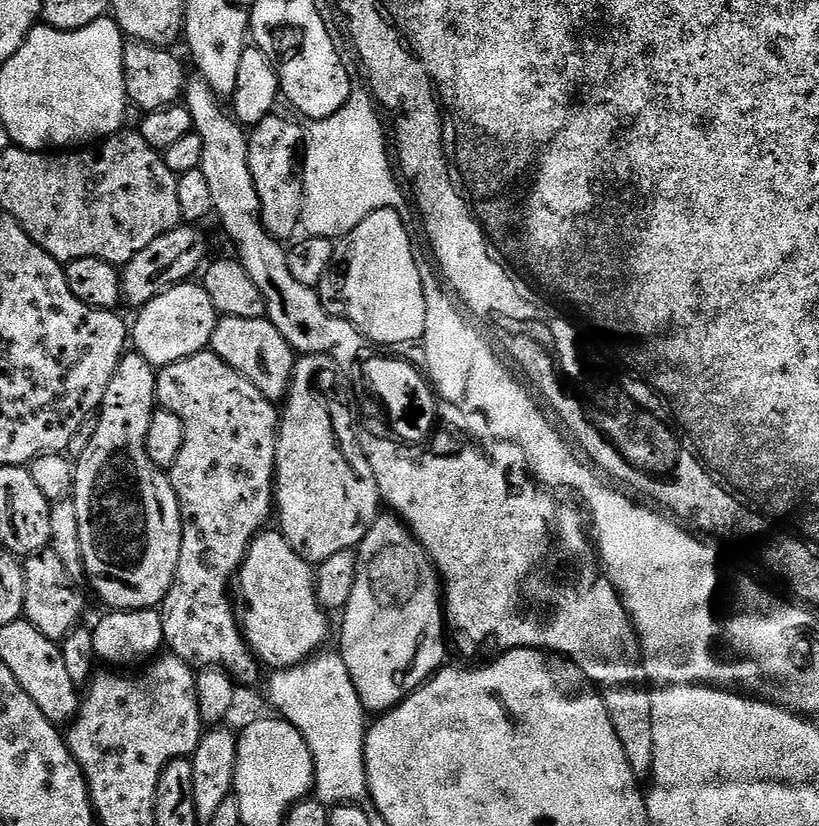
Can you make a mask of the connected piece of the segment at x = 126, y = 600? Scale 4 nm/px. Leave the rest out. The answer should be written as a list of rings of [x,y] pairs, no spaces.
[[[135,350],[120,359],[110,386],[106,386],[90,442],[74,464],[70,498],[78,510],[78,542],[82,544],[84,574],[87,583],[92,583],[93,590],[112,610],[159,609],[176,577],[182,550],[184,523],[174,486],[169,473],[154,466],[150,454],[146,454],[146,430],[150,430],[150,418],[158,411],[156,373],[157,369]]]

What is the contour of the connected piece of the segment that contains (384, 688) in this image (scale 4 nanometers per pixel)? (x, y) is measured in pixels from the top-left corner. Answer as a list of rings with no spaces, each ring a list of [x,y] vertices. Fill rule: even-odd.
[[[395,515],[377,516],[355,553],[356,573],[350,598],[342,609],[344,621],[340,624],[338,651],[346,662],[346,670],[354,682],[354,690],[358,690],[365,713],[383,714],[401,704],[409,692],[415,692],[445,667],[446,612],[442,607],[442,585],[423,546]]]

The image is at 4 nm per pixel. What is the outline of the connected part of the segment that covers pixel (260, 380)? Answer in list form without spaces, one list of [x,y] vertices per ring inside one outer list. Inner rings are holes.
[[[220,316],[214,326],[210,345],[222,362],[226,362],[235,372],[242,374],[262,394],[273,402],[280,402],[288,395],[288,384],[292,381],[294,353],[292,347],[278,334],[278,330],[266,318],[234,318]]]

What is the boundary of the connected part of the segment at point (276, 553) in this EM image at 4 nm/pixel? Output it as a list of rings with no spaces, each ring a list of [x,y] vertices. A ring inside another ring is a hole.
[[[262,530],[252,539],[246,558],[240,563],[240,571],[234,577],[234,588],[240,591],[238,627],[244,634],[248,649],[268,670],[298,668],[305,660],[316,655],[328,640],[329,613],[316,600],[316,577],[313,565],[301,558],[284,540],[278,530]]]

